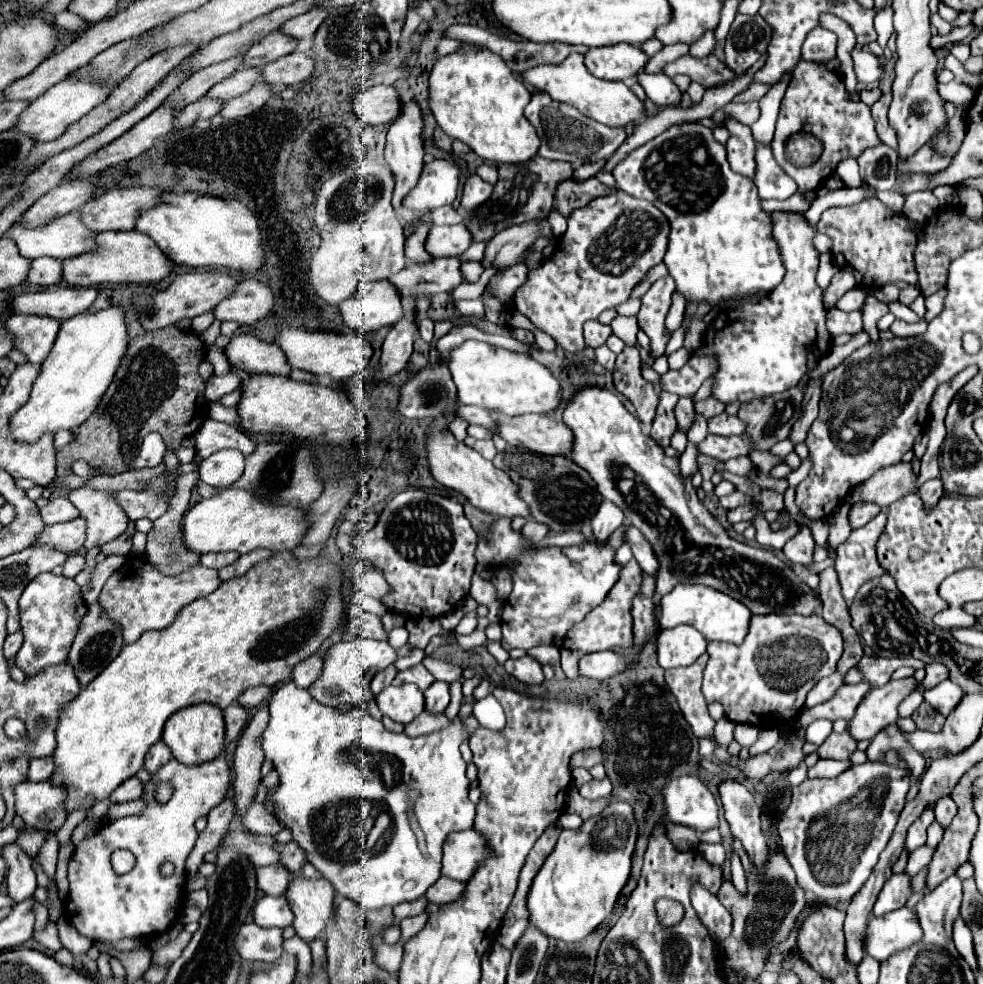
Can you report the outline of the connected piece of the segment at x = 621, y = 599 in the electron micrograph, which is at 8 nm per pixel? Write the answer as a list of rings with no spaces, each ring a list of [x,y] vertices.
[[[630,559],[624,565],[618,583],[608,593],[606,601],[600,607],[596,607],[594,611],[590,611],[584,617],[584,621],[576,623],[568,631],[568,635],[564,639],[564,645],[560,647],[562,671],[566,673],[568,679],[582,677],[580,671],[578,671],[578,663],[580,663],[580,659],[584,655],[596,653],[596,651],[614,649],[614,647],[620,647],[620,649],[630,649],[632,647],[632,599],[640,593],[640,587],[642,587],[642,569],[640,569],[640,565],[638,565],[636,559]]]

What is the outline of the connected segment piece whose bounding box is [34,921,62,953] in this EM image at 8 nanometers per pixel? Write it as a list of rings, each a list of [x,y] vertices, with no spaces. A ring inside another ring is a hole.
[[[48,921],[46,929],[40,931],[40,933],[36,933],[34,939],[40,941],[46,949],[50,949],[50,951],[54,951],[54,953],[62,949],[62,943],[60,943],[60,937],[58,937],[58,929],[56,929],[56,923],[54,923],[54,921]]]

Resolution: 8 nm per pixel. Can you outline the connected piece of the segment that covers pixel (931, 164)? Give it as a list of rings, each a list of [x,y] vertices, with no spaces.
[[[932,143],[924,145],[916,155],[910,159],[900,159],[898,155],[898,173],[936,173],[944,167],[948,167],[950,157],[940,157],[932,151]]]

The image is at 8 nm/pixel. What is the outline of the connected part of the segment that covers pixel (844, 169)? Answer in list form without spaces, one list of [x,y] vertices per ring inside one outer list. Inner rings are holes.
[[[844,159],[840,165],[838,165],[838,175],[844,179],[844,183],[848,185],[848,187],[860,187],[864,181],[862,181],[862,177],[860,177],[860,173],[858,173],[858,163],[856,163],[856,159]]]

